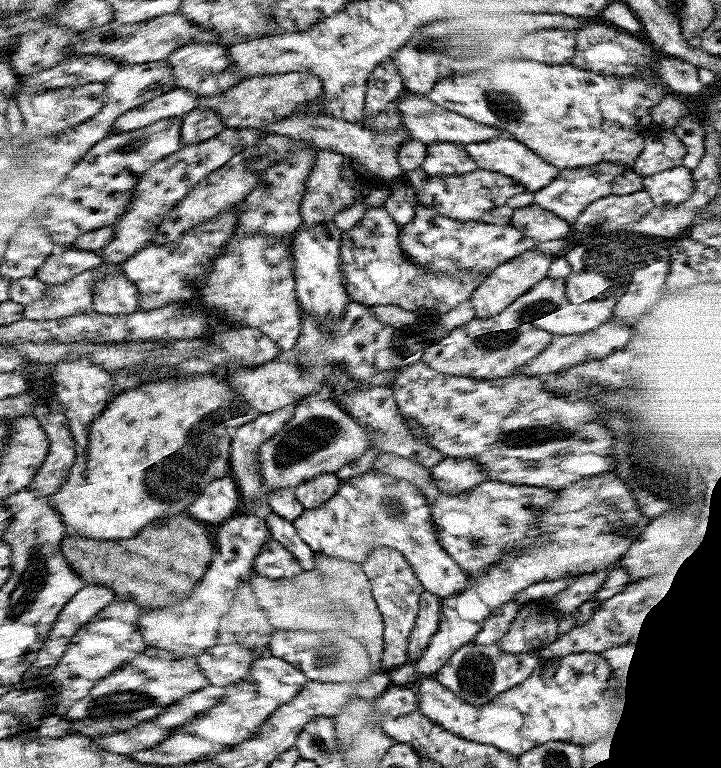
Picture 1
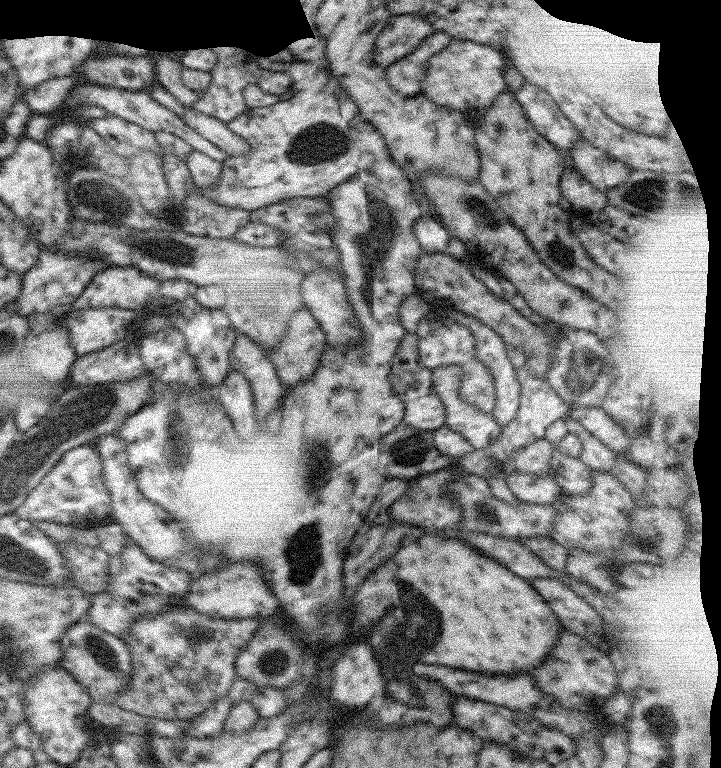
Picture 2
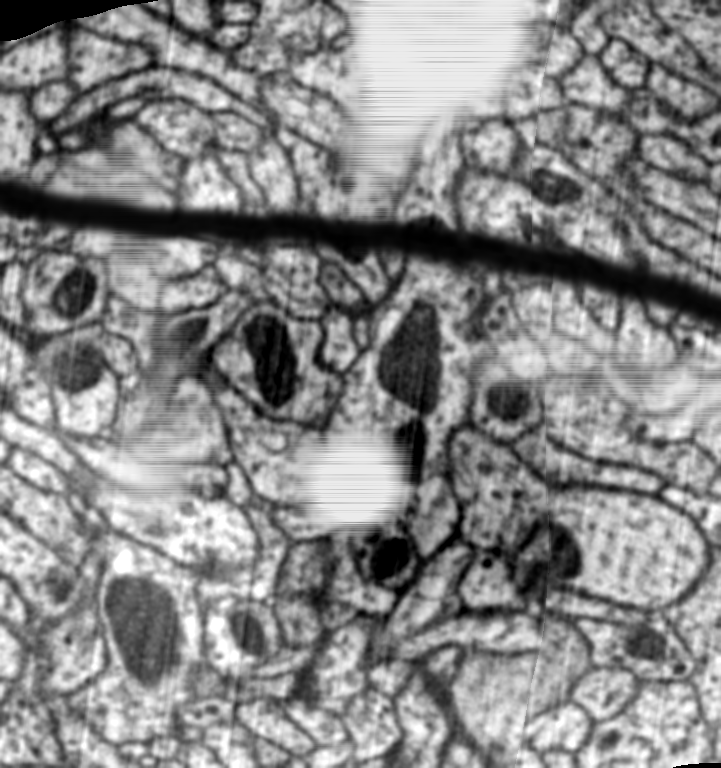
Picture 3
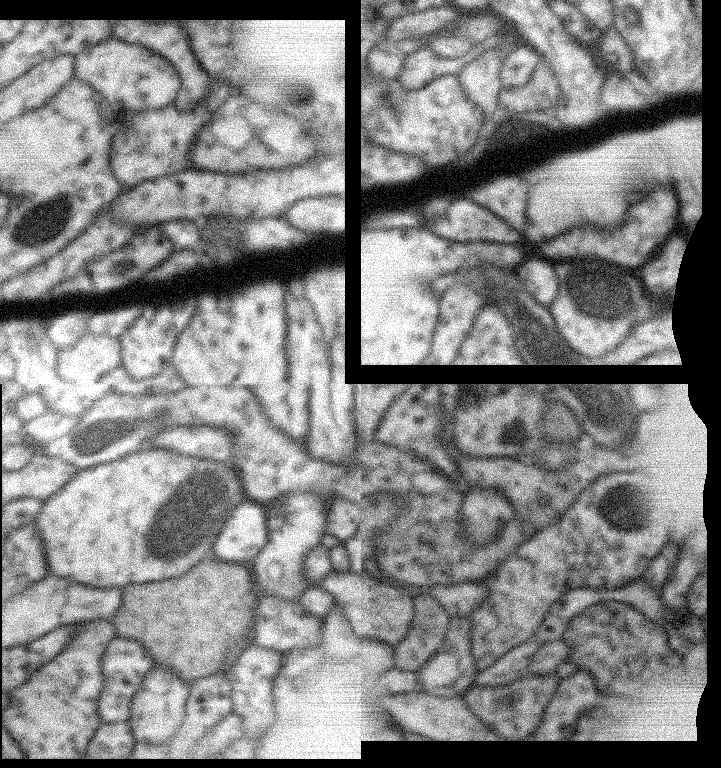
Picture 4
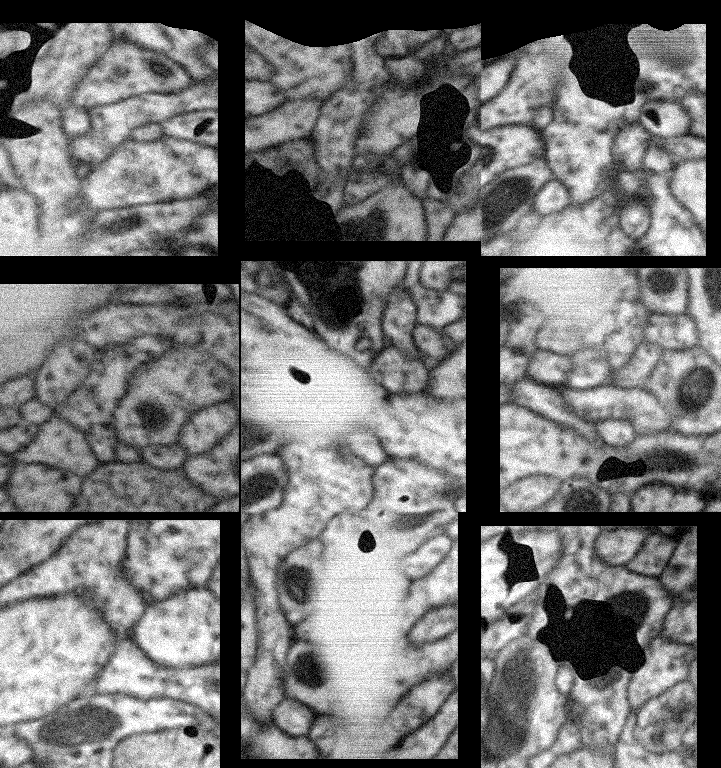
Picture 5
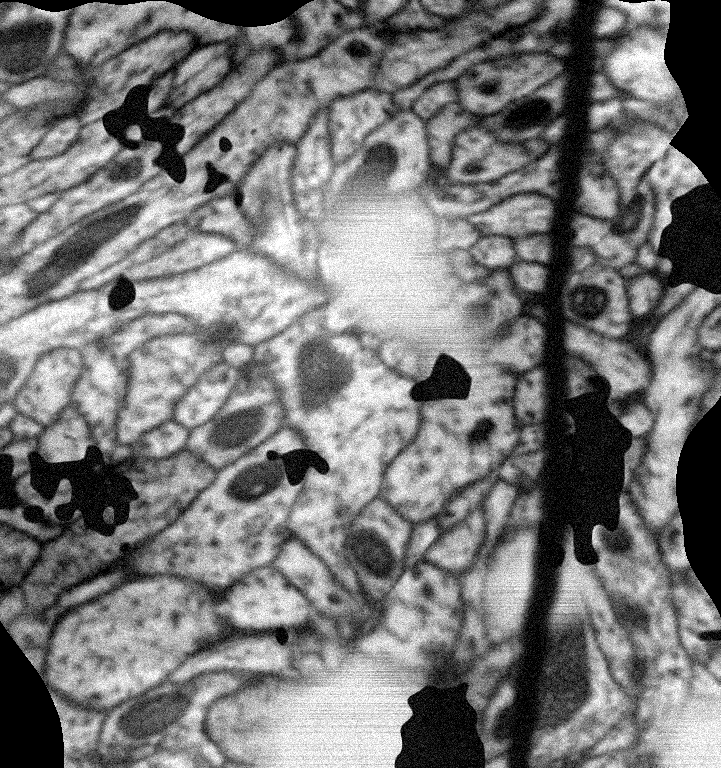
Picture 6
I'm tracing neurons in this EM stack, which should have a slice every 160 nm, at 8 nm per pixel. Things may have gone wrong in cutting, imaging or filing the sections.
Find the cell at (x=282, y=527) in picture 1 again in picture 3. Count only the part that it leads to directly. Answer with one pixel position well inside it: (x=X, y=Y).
(x=371, y=720)

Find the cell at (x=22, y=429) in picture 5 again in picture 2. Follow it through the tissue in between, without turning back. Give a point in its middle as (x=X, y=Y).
(x=574, y=476)

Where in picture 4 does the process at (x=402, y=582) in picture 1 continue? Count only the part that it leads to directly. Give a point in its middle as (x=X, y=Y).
(x=430, y=621)

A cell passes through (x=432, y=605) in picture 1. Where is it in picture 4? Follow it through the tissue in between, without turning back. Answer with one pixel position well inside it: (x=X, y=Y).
(x=451, y=672)

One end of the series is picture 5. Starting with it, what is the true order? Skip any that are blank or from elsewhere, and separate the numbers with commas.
5, 6, 3, 2, 4, 1

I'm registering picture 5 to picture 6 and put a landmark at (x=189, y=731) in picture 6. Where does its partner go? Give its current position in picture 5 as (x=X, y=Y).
(x=93, y=753)

